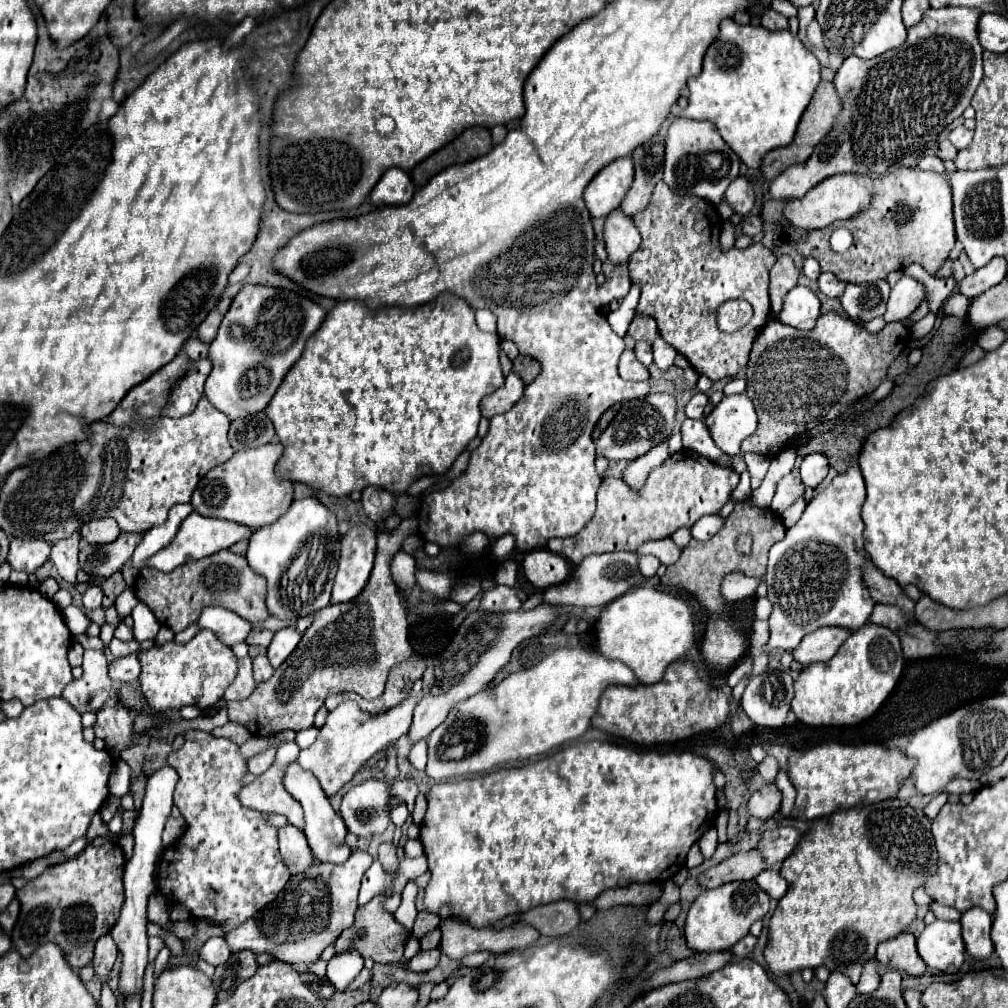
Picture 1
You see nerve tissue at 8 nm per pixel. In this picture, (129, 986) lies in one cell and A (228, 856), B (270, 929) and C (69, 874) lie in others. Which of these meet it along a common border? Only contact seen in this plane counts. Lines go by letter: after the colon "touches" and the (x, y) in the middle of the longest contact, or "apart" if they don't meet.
A: touches (177, 781)
B: apart
C: touches (124, 895)

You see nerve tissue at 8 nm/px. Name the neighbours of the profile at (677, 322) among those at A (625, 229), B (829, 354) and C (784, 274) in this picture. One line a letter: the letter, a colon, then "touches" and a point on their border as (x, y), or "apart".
A: touches (640, 238)
B: touches (754, 342)
C: touches (768, 284)

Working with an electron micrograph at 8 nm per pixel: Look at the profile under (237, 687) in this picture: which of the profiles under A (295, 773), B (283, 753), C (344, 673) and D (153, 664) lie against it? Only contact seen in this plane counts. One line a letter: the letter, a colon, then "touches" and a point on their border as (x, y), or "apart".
A: apart
B: apart
C: touches (243, 698)
D: touches (233, 679)

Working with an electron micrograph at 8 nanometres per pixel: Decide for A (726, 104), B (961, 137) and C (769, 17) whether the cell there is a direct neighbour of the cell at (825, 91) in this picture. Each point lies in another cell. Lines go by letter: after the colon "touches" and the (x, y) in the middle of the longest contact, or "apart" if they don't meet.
A: touches (796, 128)
B: apart
C: apart

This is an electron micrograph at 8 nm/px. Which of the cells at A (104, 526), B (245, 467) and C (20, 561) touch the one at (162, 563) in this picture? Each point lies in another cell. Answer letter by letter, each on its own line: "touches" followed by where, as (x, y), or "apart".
A: apart
B: touches (223, 519)
C: apart

